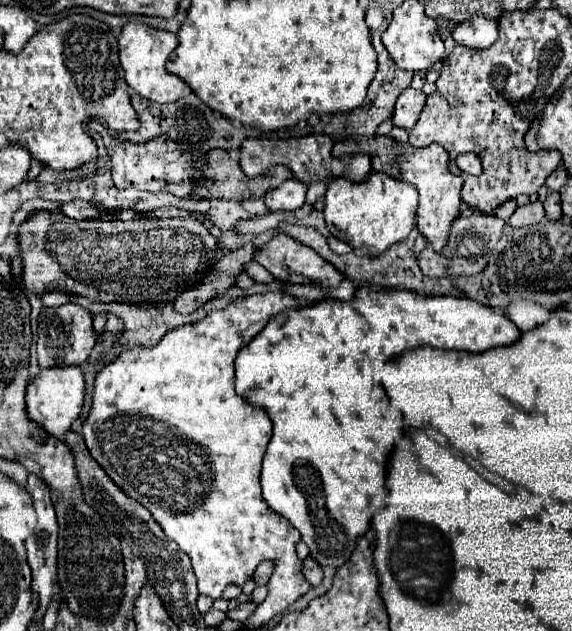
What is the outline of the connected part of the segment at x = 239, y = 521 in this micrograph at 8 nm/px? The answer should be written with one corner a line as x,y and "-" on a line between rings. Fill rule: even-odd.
283,290
253,294
225,310
213,310
201,322
167,332
153,348
123,350
97,374
93,408
83,424
85,444
99,466
127,496
141,502
165,534
191,558
201,594
217,600
225,586
243,586
263,560
271,560
275,564
273,596
277,598
277,614
307,594
311,584
303,578
303,562
295,552
301,540
299,532
273,512
261,494
261,460
273,424
261,406
247,404
235,392
235,358
273,316
287,308
299,308
299,302

